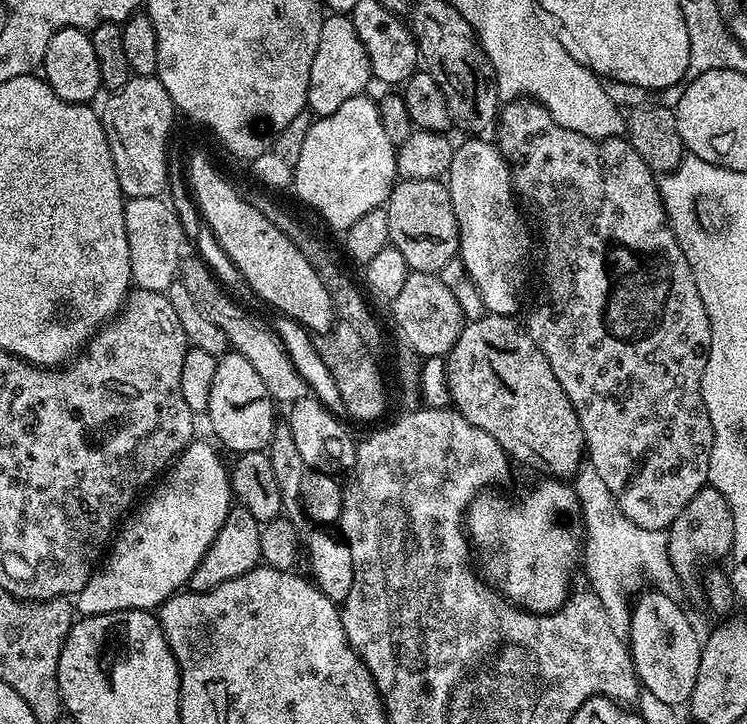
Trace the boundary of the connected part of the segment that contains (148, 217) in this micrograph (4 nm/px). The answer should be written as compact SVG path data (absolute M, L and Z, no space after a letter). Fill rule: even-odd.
M163 197L134 199L124 203L126 238L130 249L133 285L137 288L165 293L175 283L182 263L182 226L179 218Z

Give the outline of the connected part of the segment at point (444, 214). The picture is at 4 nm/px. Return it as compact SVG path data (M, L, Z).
M397 179L386 207L390 218L391 247L406 258L411 271L439 274L446 262L457 259L460 251L458 218L454 214L454 202L450 202L448 185L443 179Z

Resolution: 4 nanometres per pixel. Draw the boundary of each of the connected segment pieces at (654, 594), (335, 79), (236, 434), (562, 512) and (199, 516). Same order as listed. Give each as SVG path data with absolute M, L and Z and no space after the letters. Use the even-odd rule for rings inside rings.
M659 590L641 591L630 608L632 621L626 643L643 691L654 694L654 698L661 702L681 706L687 705L692 698L694 682L698 678L702 640L696 637L687 614L672 598L669 593Z
M344 14L325 15L318 50L314 54L314 66L310 66L307 107L317 117L334 114L346 98L361 95L371 80L370 58L366 58L366 46L362 46L351 19Z
M230 350L217 359L206 419L212 423L212 432L221 445L224 443L232 454L265 451L276 425L275 410L272 395L266 390L261 376L240 352Z
M540 478L521 500L488 495L492 494L477 495L466 513L466 534L478 555L478 568L483 579L511 604L527 612L556 612L567 602L570 595L568 583L582 564L584 526L575 487L560 478Z
M200 438L193 439L192 443L184 447L184 451L176 457L167 475L147 493L148 501L144 505L139 505L140 513L137 516L129 515L123 521L102 563L92 573L82 591L74 597L75 611L81 617L101 616L107 612L125 612L135 608L156 610L165 600L175 596L187 585L198 562L202 562L206 550L210 550L210 542L214 542L218 530L222 530L228 517L228 509L234 504L229 469L226 464L224 468L219 454L216 453L217 445L212 444L207 444Z

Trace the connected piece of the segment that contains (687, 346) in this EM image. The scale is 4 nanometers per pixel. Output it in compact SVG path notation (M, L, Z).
M521 98L507 101L500 109L495 132L496 147L512 165L514 191L525 205L528 203L536 211L540 236L544 239L544 285L536 296L536 305L528 312L526 331L538 350L546 354L546 362L550 362L550 370L554 370L554 378L558 378L558 386L566 390L566 398L570 398L570 406L574 406L578 422L582 422L587 463L598 470L598 478L606 482L606 490L610 490L630 522L646 530L663 532L672 525L674 518L678 518L678 514L682 514L682 510L686 510L686 506L690 506L690 498L708 484L714 430L710 426L710 414L706 414L706 406L702 402L702 374L706 370L710 350L710 318L706 314L702 294L698 292L698 282L690 270L690 262L686 262L686 254L682 254L682 246L678 246L678 238L668 224L657 173L648 168L627 139L595 140L586 134L578 134L554 122L552 115L536 100Z

